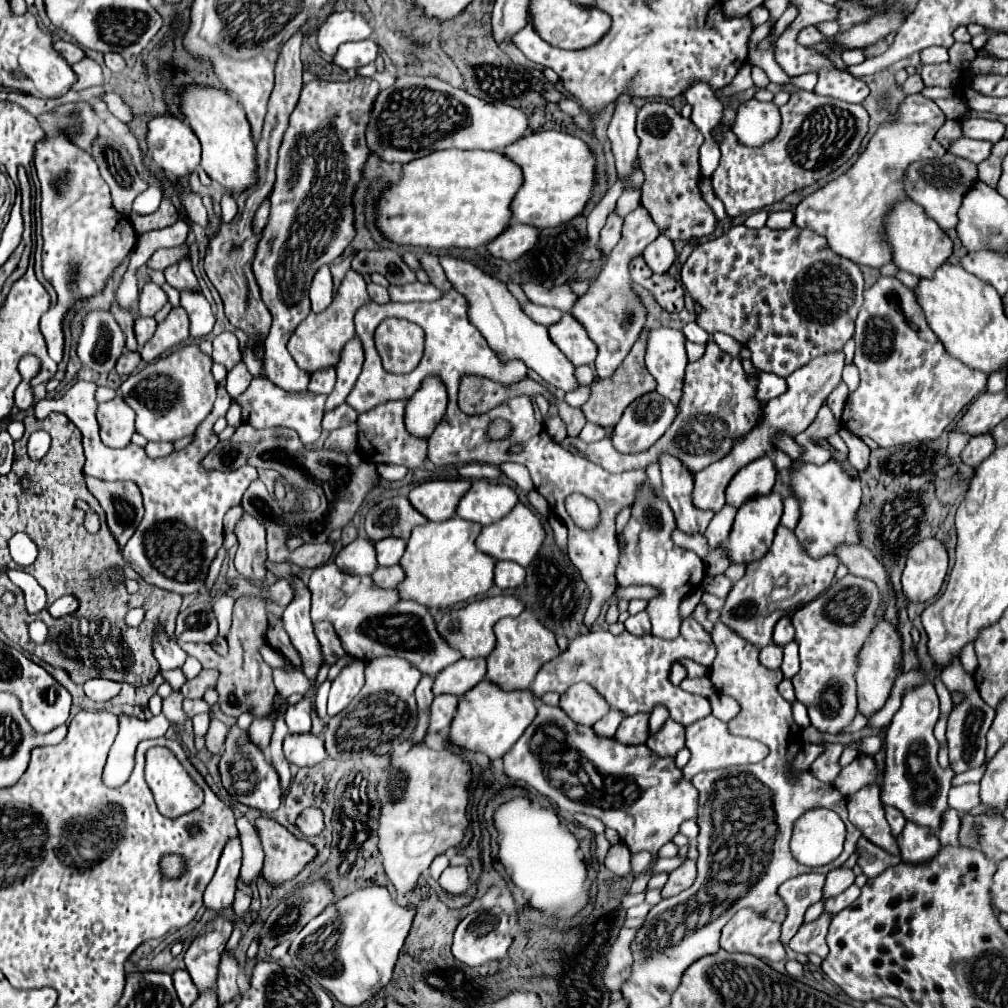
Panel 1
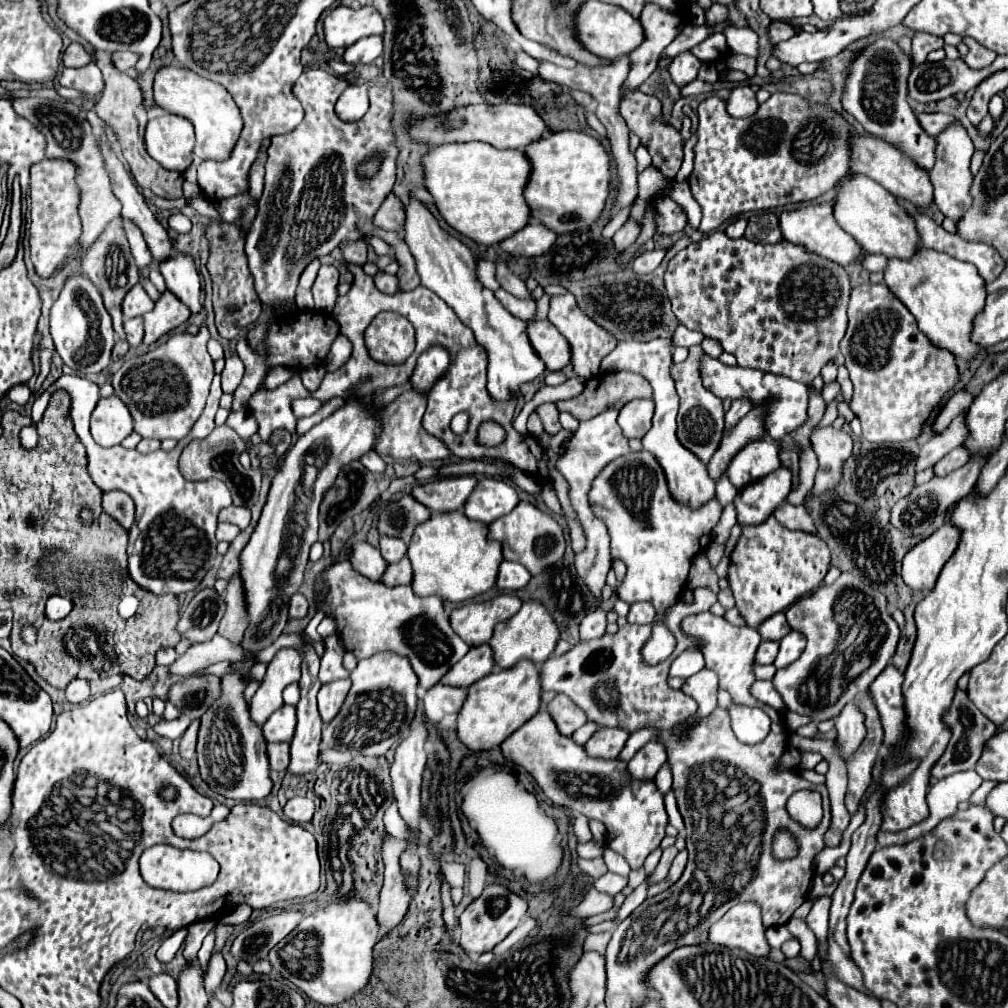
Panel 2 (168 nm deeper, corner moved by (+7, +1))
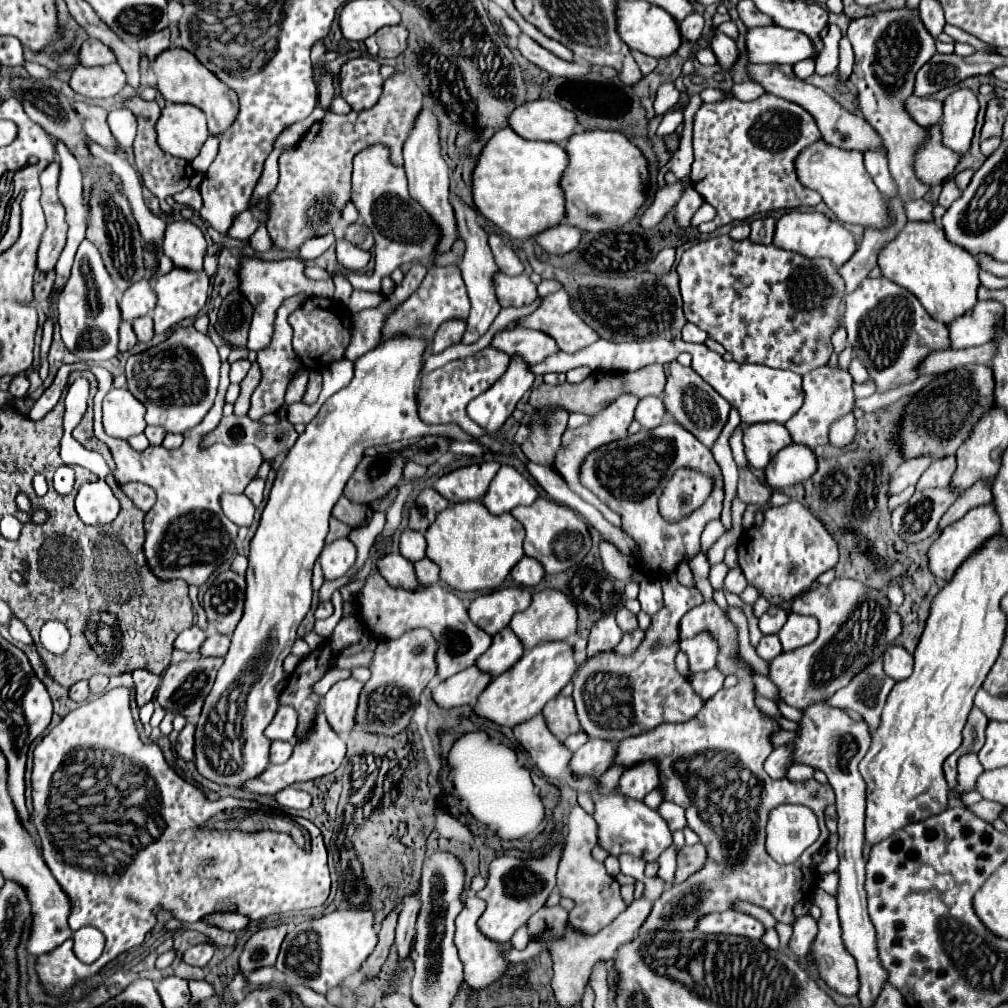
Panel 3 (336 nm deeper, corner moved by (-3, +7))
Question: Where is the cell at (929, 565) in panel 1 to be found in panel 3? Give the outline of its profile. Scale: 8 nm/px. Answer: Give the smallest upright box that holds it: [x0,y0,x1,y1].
[927,506,1001,580]

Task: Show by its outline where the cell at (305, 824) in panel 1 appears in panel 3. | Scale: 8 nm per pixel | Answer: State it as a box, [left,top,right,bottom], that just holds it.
[275,788,311,810]

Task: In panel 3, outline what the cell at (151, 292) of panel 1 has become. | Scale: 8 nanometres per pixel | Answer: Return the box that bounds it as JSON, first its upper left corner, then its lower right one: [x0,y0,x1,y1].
[119,280,157,320]

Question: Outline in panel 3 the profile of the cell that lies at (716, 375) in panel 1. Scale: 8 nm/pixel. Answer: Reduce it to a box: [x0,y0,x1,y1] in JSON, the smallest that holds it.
[665,360,729,448]

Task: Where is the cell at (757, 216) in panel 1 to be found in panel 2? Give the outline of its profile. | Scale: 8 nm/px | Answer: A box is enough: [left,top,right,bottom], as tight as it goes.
[725,217,748,239]

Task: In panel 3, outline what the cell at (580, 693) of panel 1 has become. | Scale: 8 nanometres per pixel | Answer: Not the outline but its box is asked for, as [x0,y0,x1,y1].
[543,696,581,740]

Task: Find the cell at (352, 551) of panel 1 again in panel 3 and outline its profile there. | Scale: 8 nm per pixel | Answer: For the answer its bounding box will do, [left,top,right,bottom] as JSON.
[377,554,419,590]

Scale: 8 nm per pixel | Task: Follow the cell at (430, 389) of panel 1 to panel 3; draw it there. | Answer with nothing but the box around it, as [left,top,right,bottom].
[431,320,465,354]

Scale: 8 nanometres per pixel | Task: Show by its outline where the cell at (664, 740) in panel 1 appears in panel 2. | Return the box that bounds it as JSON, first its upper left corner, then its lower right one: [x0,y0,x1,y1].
[627,742,667,780]

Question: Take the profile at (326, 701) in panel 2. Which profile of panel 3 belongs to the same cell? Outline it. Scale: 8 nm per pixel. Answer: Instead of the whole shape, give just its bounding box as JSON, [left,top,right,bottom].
[323,678,363,734]

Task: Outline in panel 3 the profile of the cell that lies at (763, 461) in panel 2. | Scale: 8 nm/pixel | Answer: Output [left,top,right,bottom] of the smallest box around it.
[743,424,793,468]

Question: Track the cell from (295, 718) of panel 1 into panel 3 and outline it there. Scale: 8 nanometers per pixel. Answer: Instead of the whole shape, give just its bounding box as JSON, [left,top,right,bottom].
[265,706,297,742]

